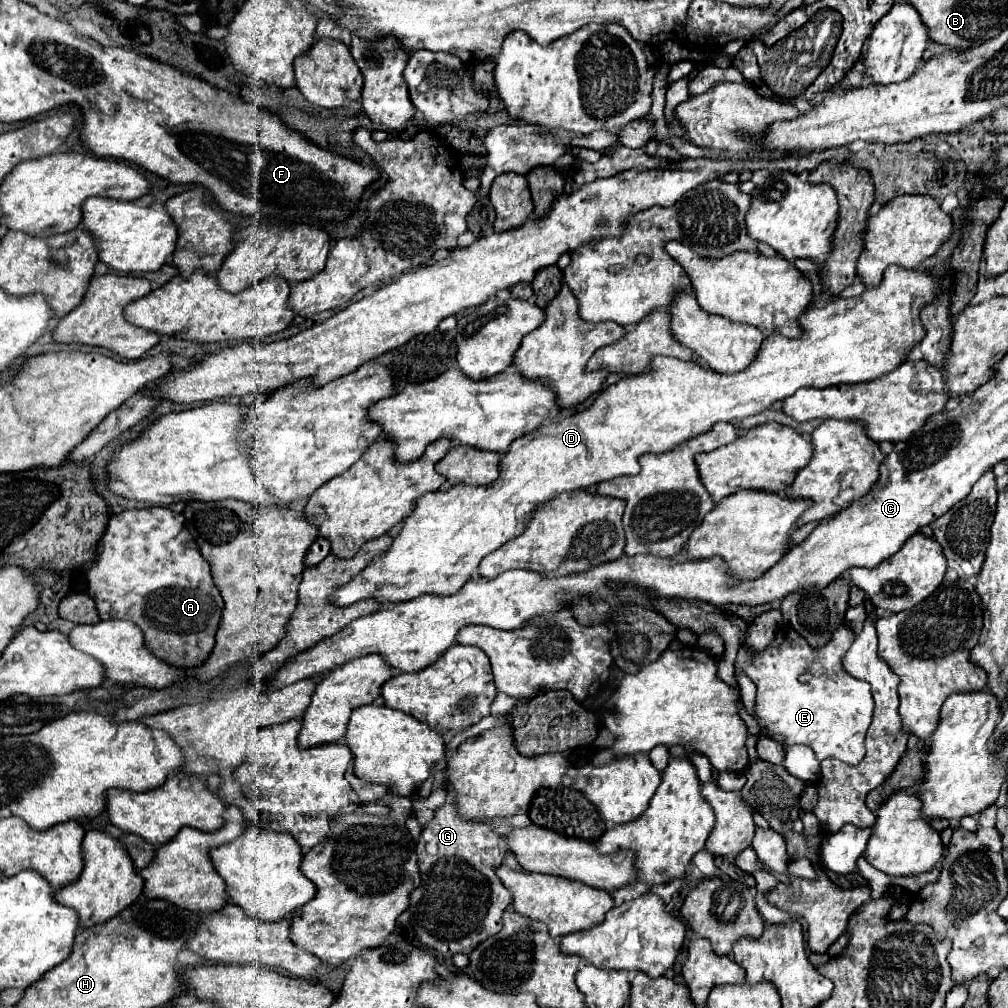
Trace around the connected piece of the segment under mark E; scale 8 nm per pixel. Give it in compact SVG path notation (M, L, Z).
M841 624L835 630L829 644L825 644L823 648L811 648L807 640L803 640L803 636L799 636L793 628L783 628L777 632L775 640L769 644L765 652L751 656L743 648L739 650L735 668L749 674L749 678L757 684L755 714L779 744L783 746L805 744L815 752L817 760L837 758L847 764L857 764L865 756L865 734L873 716L871 688L869 682L849 676L841 666L841 658L851 648L853 638L855 634L845 624Z

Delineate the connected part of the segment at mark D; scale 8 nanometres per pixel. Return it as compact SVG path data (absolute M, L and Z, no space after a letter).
M895 264L895 266L889 266L889 268L885 270L883 282L881 282L879 286L867 288L861 296L855 296L855 298L843 298L843 296L839 296L839 298L835 298L835 300L827 302L823 308L811 308L809 312L805 312L805 314L801 316L801 326L803 326L803 330L805 330L805 336L803 336L803 338L799 338L799 340L789 340L789 338L785 338L785 336L771 334L771 336L763 342L761 352L757 354L755 362L753 362L749 368L745 368L743 372L739 372L739 374L725 376L725 374L717 374L717 372L713 372L713 370L709 370L709 368L705 368L705 366L701 366L701 364L697 364L697 362L685 362L685 360L677 360L677 358L655 356L655 358L653 358L653 370L651 370L649 374L639 374L639 376L625 378L625 380L621 380L621 382L617 382L617 384L605 388L605 390L595 398L595 402L593 402L589 408L585 408L585 410L581 410L581 412L577 412L577 414L573 414L573 416L569 416L569 418L559 418L559 420L555 420L555 422L551 422L551 424L545 424L545 426L541 426L541 428L537 428L537 430L533 430L533 432L529 432L529 434L525 434L525 436L519 436L519 438L511 444L511 448L507 450L505 458L499 462L499 478L497 478L493 484L487 484L487 486L457 484L457 486L451 486L449 490L437 490L437 492L433 492L433 494L421 496L421 498L417 500L417 508L415 508L413 514L405 520L403 530L401 530L399 536L393 540L393 548L391 548L387 554L375 558L375 560L359 574L361 578L355 578L355 580L351 580L349 584L345 584L343 588L339 588L337 592L333 592L333 594L329 596L329 600L331 600L333 604L337 604L337 606L349 606L349 604L355 604L355 602L359 602L359 600L363 600L363 598L369 598L369 596L375 596L379 602L387 604L387 602L411 600L411 598L417 598L417 596L421 596L421 594L439 594L439 596L455 594L455 592L471 578L471 574L477 570L479 562L481 562L489 552L493 552L493 550L497 550L499 546L503 546L507 540L519 536L519 534L523 532L523 528L529 526L529 520L531 520L533 512L535 512L541 504L553 500L553 496L557 496L557 494L561 494L561 492L573 492L573 490L579 490L579 488L589 488L589 486L593 486L593 484L599 484L599 482L605 482L605 480L613 480L613 478L617 478L617 476L633 476L633 474L639 472L639 456L641 456L641 454L647 454L647 452L653 452L653 454L669 452L669 450L673 450L677 444L681 444L683 440L691 440L693 436L699 436L699 434L709 432L717 422L733 422L733 420L739 422L739 420L743 420L743 418L747 418L747 416L765 412L771 404L785 400L785 396L793 396L793 392L797 392L797 390L803 388L803 386L825 388L825 386L835 386L835 384L869 382L869 380L875 380L875 378L879 378L879 376L885 376L885 374L897 370L897 368L905 362L905 358L909 356L909 352L911 352L917 344L921 344L921 340L925 338L925 328L923 328L923 324L921 324L921 310L923 310L925 306L929 306L931 302L935 302L941 292L945 292L945 294L949 294L949 296L953 294L953 278L951 278L951 272L947 272L947 278L945 278L945 280L937 280L937 278L929 276L929 272L925 272L925 270L909 270L909 268L901 268L901 266Z

